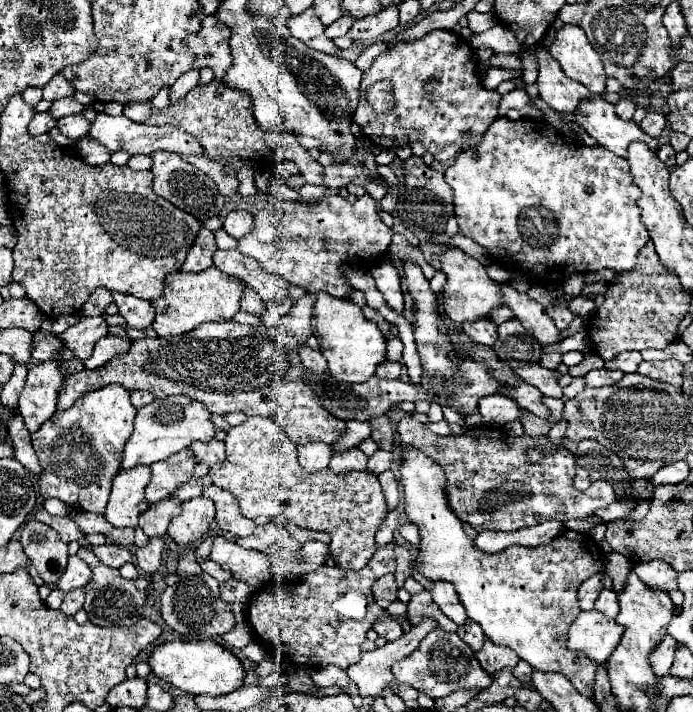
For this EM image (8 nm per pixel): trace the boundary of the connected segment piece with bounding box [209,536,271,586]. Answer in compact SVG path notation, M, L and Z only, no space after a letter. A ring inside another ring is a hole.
M223 536L213 540L209 558L221 568L229 570L237 580L243 580L251 586L261 586L271 576L269 560L263 552L245 550L243 546L229 542Z

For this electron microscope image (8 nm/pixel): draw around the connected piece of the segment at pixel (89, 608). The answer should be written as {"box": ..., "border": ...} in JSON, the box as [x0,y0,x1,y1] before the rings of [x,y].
{"box":[77,548,147,626],"border":[[[79,548],[77,556],[81,556],[81,560],[85,560],[93,572],[93,580],[91,584],[87,584],[85,592],[85,604],[83,610],[87,612],[89,620],[97,626],[133,626],[137,624],[137,620],[143,616],[143,608],[147,602],[147,578],[139,576],[135,580],[127,580],[119,574],[119,570],[109,568],[105,564],[101,564],[101,560],[91,552],[91,548]]]}

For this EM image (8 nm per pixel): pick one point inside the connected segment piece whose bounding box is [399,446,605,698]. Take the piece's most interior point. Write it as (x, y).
(524, 598)

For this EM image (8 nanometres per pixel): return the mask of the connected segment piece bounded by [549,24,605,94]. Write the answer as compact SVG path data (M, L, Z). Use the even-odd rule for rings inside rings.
M565 24L557 30L553 44L549 46L549 54L561 64L563 72L571 80L587 86L591 94L605 92L605 68L581 28Z

